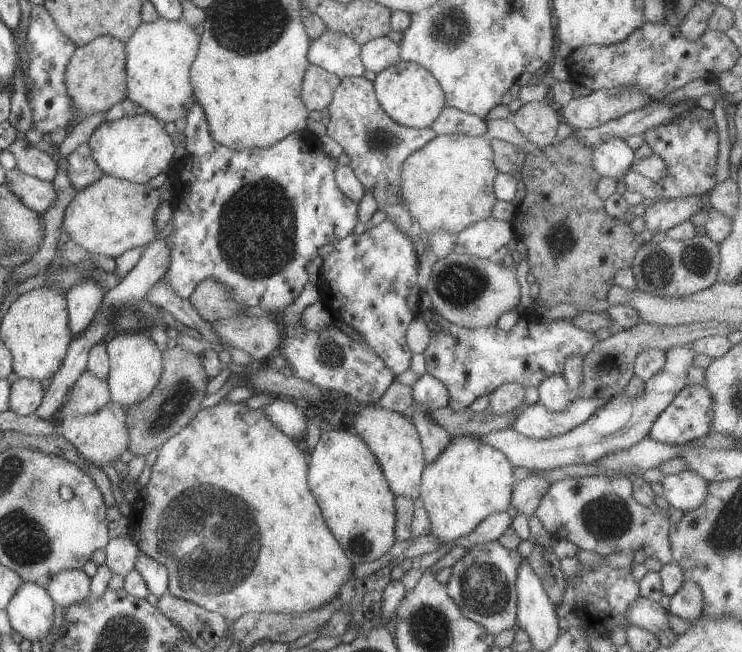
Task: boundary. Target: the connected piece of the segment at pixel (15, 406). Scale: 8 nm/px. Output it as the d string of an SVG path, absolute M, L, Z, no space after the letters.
M20 377L11 384L9 409L18 416L34 414L42 402L44 393L40 381Z

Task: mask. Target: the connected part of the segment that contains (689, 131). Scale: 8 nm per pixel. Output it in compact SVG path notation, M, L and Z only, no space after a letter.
M697 104L686 116L674 119L668 123L646 130L642 135L646 144L653 148L654 156L661 156L666 163L666 176L660 180L652 180L628 171L624 182L628 191L640 192L647 203L688 196L702 196L710 192L716 185L716 170L719 152L718 130L712 111L702 109Z

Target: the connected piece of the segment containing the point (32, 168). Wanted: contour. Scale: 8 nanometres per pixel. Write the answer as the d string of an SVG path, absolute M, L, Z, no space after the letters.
M26 139L15 140L8 148L16 160L16 167L22 174L53 182L58 174L58 162L44 151L38 150L35 145Z

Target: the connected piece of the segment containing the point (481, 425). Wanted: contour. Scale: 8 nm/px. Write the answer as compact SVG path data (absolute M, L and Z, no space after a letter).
M522 402L516 408L516 411L510 410L510 412L499 415L496 412L492 412L491 407L475 413L469 408L462 410L462 412L456 412L448 406L430 411L430 416L432 416L431 419L436 424L446 428L452 437L460 436L460 434L464 434L464 436L468 436L468 434L484 436L484 434L490 434L490 432L512 428L516 412L524 410L524 408L528 408L528 403Z

